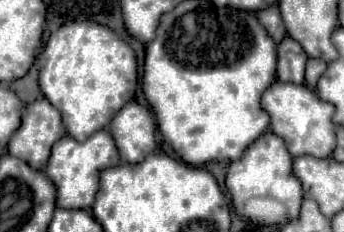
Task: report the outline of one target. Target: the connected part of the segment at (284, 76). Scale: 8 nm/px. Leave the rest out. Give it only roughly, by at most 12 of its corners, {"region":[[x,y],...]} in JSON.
{"region":[[295,39],[277,45],[277,79],[301,85],[307,55]]}

